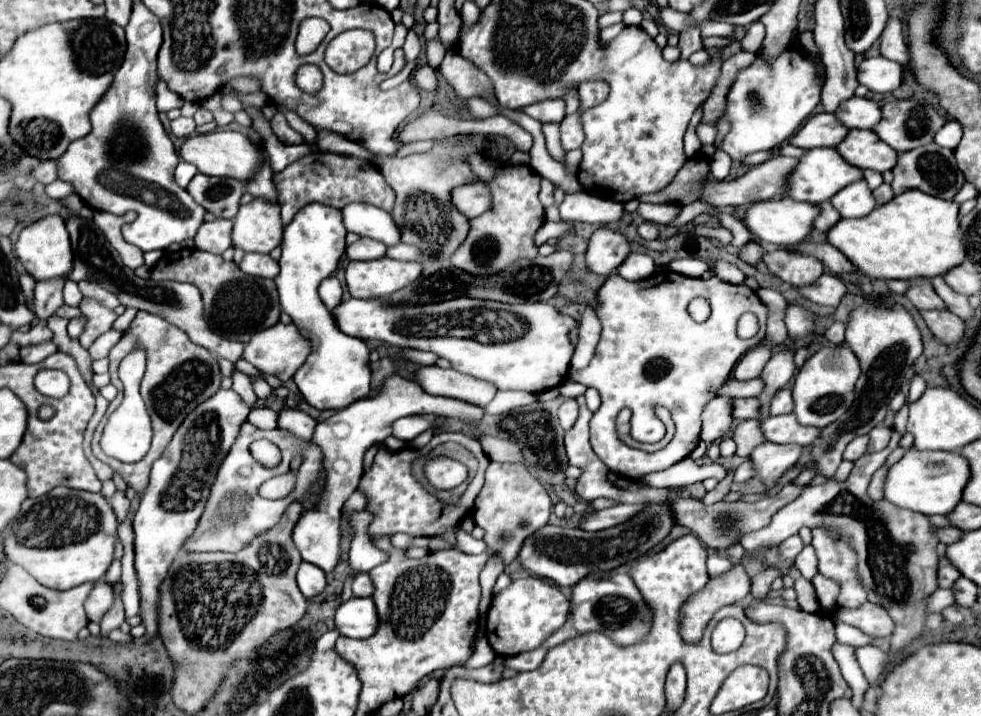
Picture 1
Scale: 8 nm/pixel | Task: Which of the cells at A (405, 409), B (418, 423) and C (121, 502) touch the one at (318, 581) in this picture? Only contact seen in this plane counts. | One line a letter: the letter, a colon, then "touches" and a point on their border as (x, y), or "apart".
A: touches (314, 565)
B: apart
C: apart

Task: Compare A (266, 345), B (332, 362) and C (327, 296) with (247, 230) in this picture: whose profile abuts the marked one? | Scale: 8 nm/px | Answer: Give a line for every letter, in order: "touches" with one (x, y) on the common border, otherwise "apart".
A: apart
B: touches (282, 236)
C: apart

